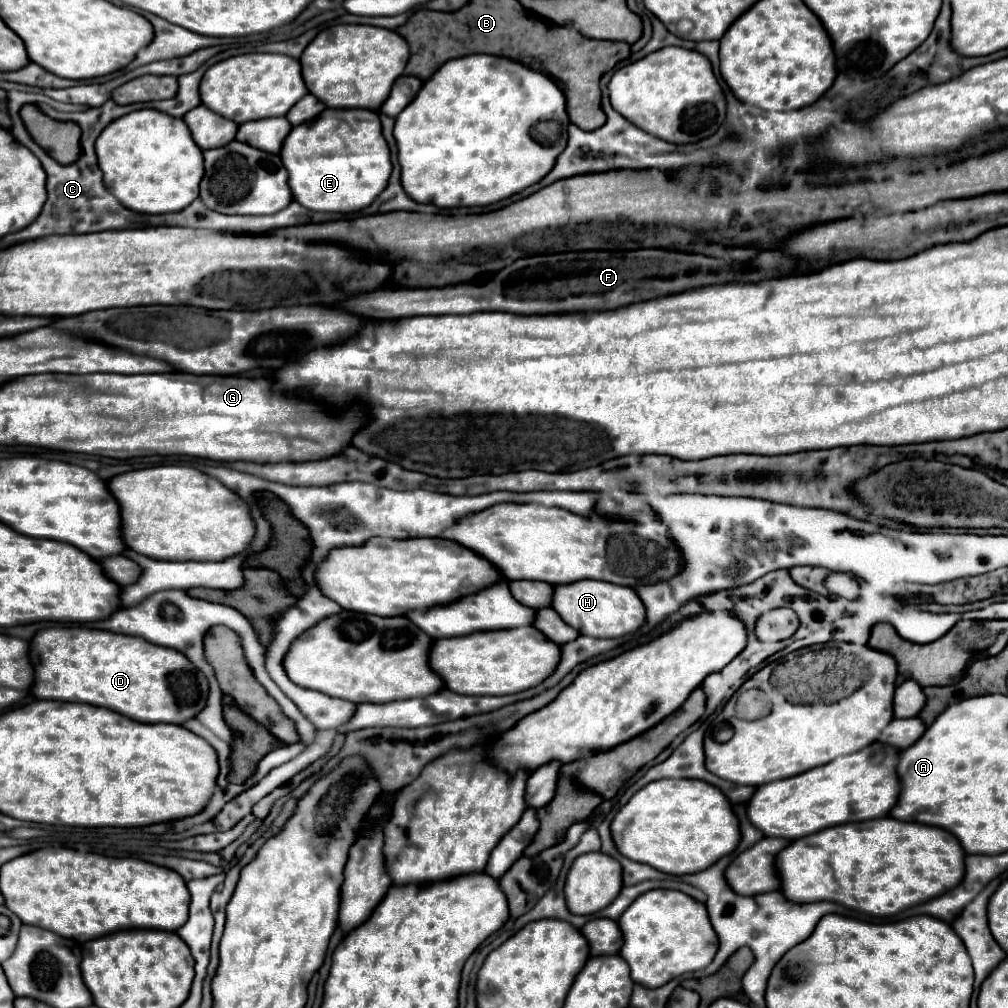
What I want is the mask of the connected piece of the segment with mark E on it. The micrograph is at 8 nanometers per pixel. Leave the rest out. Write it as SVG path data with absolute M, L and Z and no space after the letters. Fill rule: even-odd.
M324 109L318 119L292 127L290 137L286 137L282 145L280 157L286 165L294 199L302 207L322 213L350 213L368 207L384 191L392 171L390 151L382 137L380 117L370 109Z

